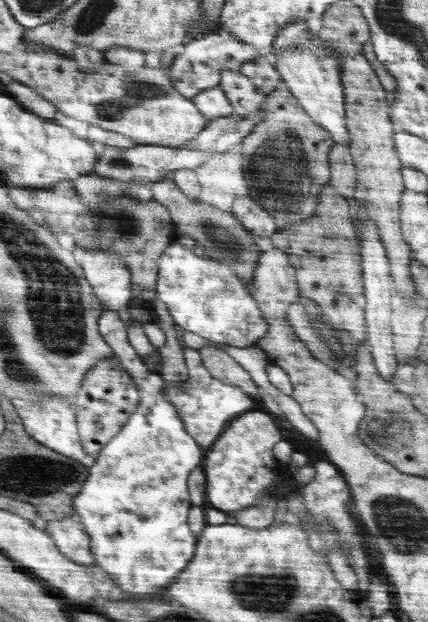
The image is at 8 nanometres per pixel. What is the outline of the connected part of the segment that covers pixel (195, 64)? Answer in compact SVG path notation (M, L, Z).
M218 27L214 32L186 44L183 52L175 57L168 76L172 80L174 87L183 96L192 100L201 90L217 86L222 70L237 72L244 62L249 62L260 55L266 56L271 64L276 64L276 54L273 51L263 54L260 48L245 44L235 35Z

